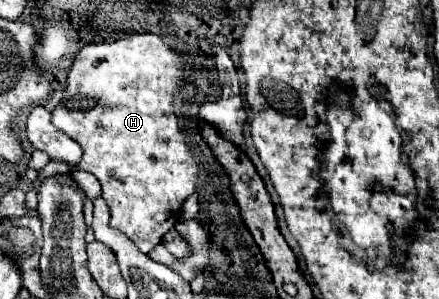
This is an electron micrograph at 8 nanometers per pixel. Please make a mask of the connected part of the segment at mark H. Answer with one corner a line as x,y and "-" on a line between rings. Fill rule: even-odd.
128,34
112,42
92,42
76,54
64,98
52,112
52,124
84,150
78,168
92,172
102,184
102,198
110,206
110,226
124,232
144,254
162,242
162,236
176,224
184,200
196,188
198,166
178,128
172,100
184,82
198,86
205,94
211,84
198,72
186,72
186,66
196,64
184,60
180,50
170,48
156,34

